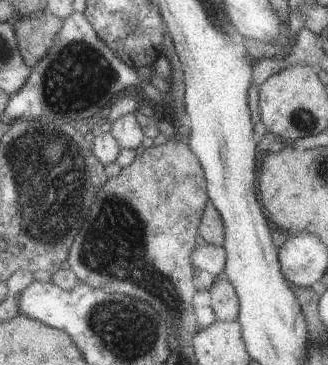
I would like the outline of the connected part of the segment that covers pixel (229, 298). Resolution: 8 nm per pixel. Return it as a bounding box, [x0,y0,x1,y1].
[203,272,239,321]

